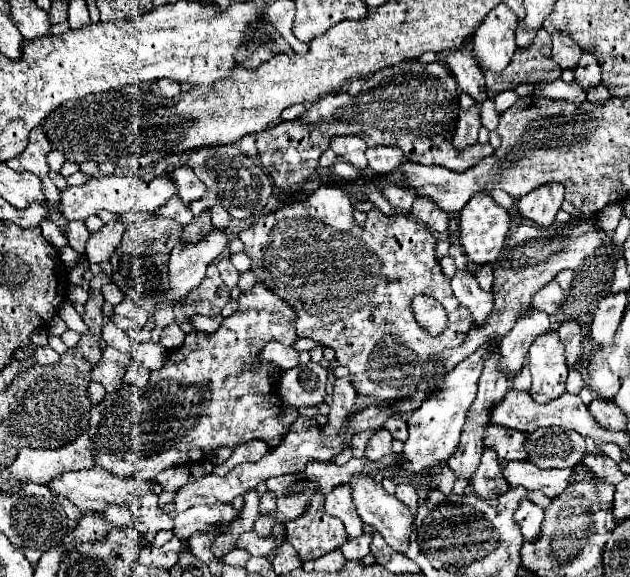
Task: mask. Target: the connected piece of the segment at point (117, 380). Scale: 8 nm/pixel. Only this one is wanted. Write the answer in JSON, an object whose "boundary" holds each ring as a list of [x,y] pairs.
{"boundary":[[[104,348],[100,362],[92,368],[90,380],[100,382],[106,388],[106,392],[116,392],[118,388],[122,388],[122,378],[130,360],[130,354],[122,354],[114,348]]]}

